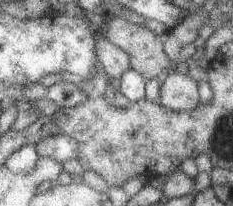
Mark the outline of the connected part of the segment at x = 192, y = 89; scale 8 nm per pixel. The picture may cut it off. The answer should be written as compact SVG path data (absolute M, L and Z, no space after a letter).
M172 71L165 77L160 105L179 112L194 111L201 105L198 81L189 74Z

